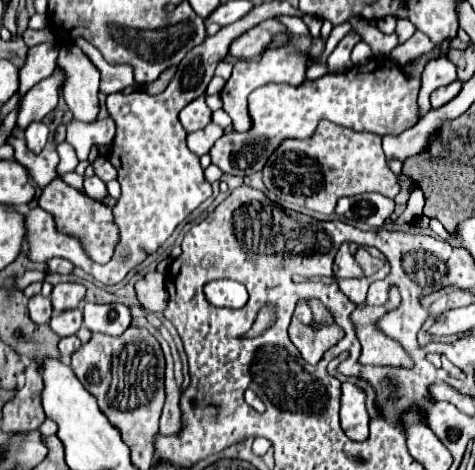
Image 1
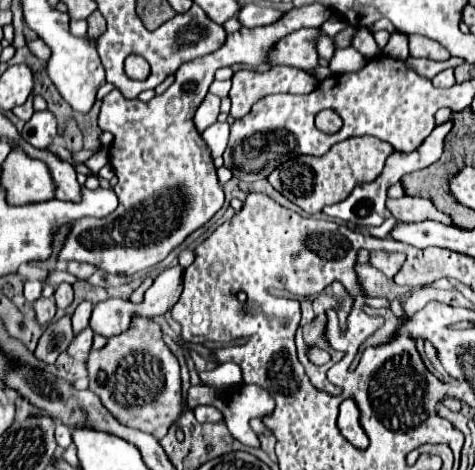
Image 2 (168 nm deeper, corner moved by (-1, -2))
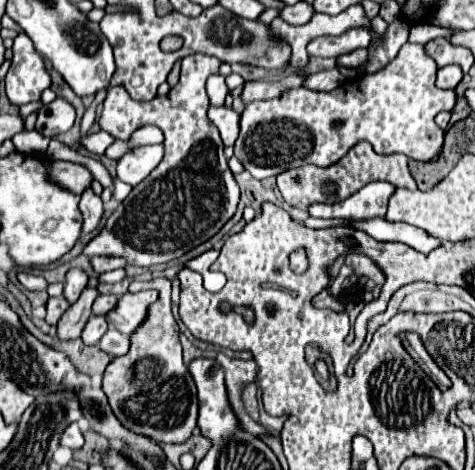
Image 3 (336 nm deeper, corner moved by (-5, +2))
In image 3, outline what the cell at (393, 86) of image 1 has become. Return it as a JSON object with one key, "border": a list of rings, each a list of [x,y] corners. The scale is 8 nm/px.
{"border":[[[406,43],[400,49],[398,57],[382,71],[374,75],[364,75],[360,81],[346,81],[332,93],[316,93],[304,87],[296,87],[292,91],[284,91],[284,95],[276,99],[252,101],[246,105],[240,119],[240,137],[234,145],[234,155],[242,161],[244,169],[250,171],[256,179],[276,177],[286,169],[302,165],[330,167],[360,141],[368,141],[378,155],[404,153],[414,161],[432,161],[438,157],[438,151],[444,143],[444,131],[434,123],[434,117],[440,111],[452,109],[456,103],[456,95],[452,89],[444,91],[434,85],[436,69],[436,61],[426,55],[424,45]]]}

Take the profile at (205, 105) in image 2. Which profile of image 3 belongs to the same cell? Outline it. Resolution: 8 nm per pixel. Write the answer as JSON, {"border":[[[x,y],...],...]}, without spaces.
{"border":[[[220,73],[208,77],[206,89],[208,89],[208,95],[210,95],[210,105],[224,105],[224,97],[228,93],[228,87],[226,87],[224,79],[226,77],[220,75]]]}

